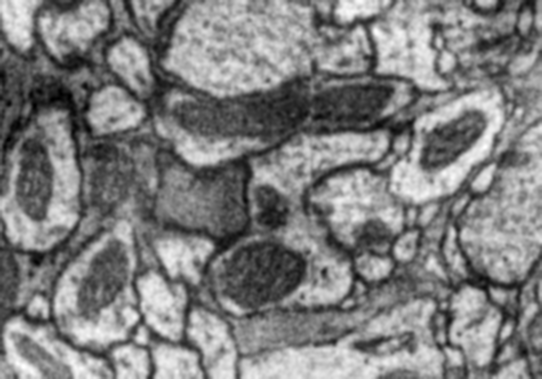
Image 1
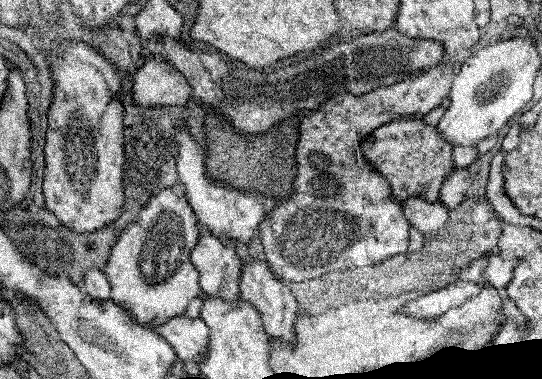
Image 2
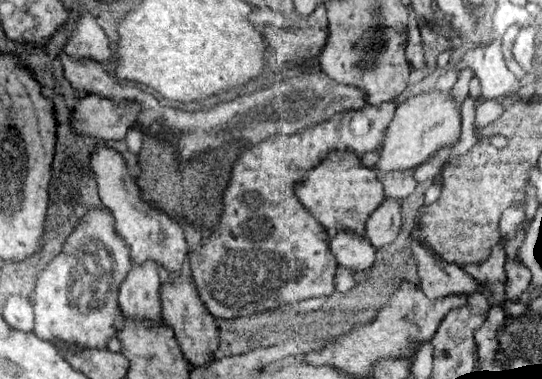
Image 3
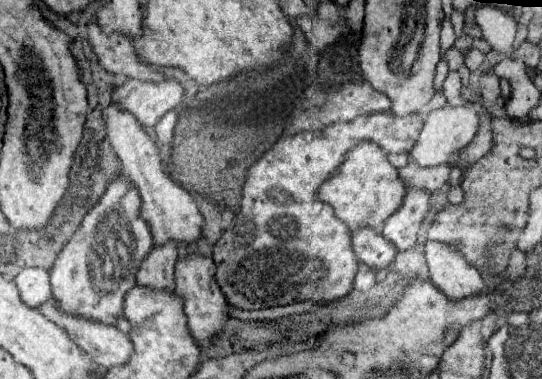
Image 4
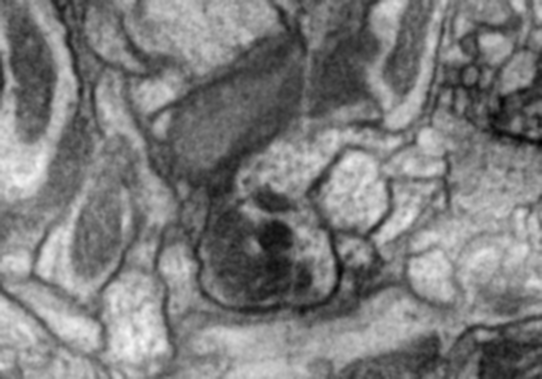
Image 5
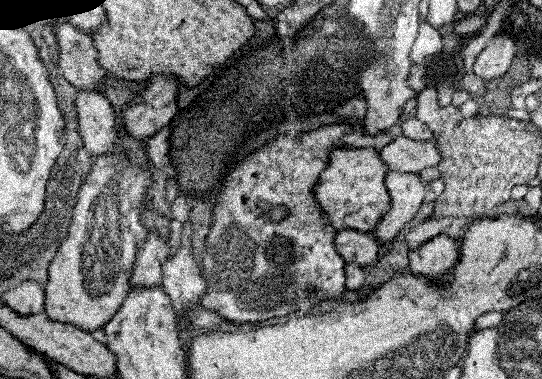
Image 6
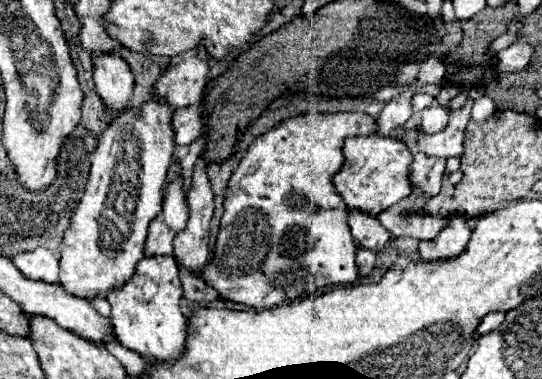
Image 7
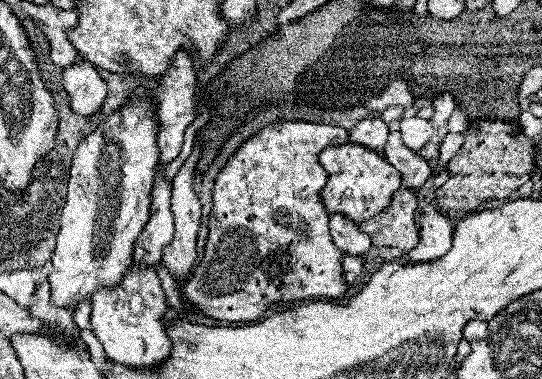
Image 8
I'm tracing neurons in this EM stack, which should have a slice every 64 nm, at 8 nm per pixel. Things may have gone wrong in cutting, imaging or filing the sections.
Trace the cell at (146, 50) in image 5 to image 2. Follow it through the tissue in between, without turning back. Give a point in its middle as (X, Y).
(266, 1)

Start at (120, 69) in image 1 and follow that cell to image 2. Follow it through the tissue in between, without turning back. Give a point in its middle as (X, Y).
(160, 18)

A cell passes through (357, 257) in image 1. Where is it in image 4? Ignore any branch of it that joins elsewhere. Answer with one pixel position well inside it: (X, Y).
(370, 247)

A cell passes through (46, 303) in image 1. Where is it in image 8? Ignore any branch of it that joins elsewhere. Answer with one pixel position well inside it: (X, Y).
(21, 287)

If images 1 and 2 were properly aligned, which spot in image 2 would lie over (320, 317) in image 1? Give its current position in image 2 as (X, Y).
(377, 276)

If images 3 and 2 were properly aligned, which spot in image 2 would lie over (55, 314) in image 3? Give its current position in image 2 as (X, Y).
(129, 277)

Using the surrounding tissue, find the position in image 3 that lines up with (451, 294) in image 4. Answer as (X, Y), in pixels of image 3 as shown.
(433, 286)

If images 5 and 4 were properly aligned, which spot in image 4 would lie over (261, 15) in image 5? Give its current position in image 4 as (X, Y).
(262, 12)

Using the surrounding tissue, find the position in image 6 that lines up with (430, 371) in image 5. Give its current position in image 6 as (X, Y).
(447, 361)

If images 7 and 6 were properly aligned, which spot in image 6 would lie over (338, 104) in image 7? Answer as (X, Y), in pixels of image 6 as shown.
(318, 117)

